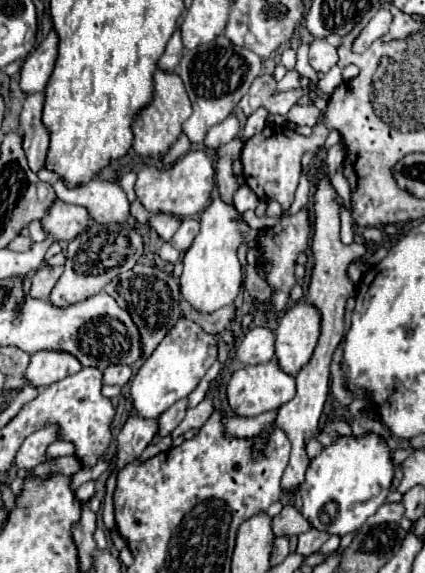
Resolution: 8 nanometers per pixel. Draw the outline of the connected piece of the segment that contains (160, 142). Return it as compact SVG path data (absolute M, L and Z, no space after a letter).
M156 69L154 73L154 97L152 101L140 109L132 121L134 131L134 151L142 157L160 155L170 149L170 145L176 141L176 137L182 133L182 123L190 117L192 107L190 99L186 97L182 79L178 73L162 73L162 69Z

